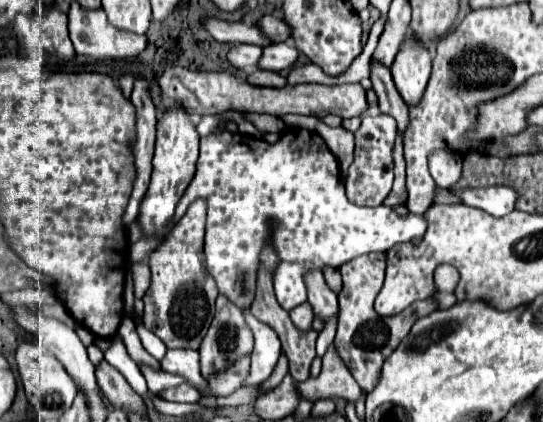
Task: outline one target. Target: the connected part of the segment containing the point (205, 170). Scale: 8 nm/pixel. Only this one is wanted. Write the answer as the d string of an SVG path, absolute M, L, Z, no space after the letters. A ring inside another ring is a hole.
M286 129L274 145L260 137L230 131L202 137L196 175L180 197L172 222L178 222L198 197L207 201L206 267L216 279L220 293L246 311L246 321L256 341L250 375L242 387L266 381L282 353L276 331L250 315L258 255L270 235L268 219L276 219L272 243L280 255L280 265L274 273L274 291L284 309L294 309L306 301L306 283L302 279L306 271L322 269L324 265L340 267L358 255L388 251L396 243L422 237L426 231L422 215L410 213L408 217L398 217L384 205L358 207L350 203L340 181L338 161L326 141L308 129Z

